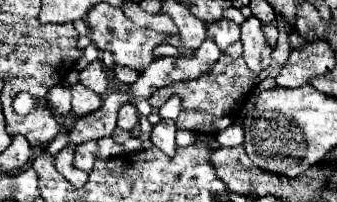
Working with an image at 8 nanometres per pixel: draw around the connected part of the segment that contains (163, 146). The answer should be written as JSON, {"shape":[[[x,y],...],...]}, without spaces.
{"shape":[[[161,119],[151,131],[151,141],[167,157],[173,157],[175,149],[177,149],[177,145],[175,145],[175,123],[171,119]]]}

